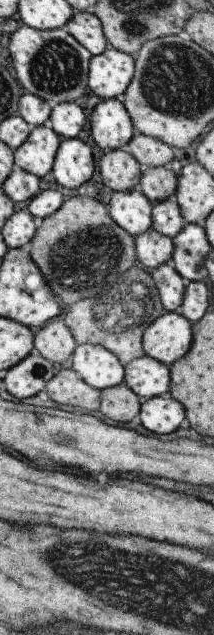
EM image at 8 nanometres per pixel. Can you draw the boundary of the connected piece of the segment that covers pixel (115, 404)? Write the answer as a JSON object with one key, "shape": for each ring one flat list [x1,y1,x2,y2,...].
{"shape":[[123,383,100,391,99,410,107,419,127,423,140,413,142,400]]}

